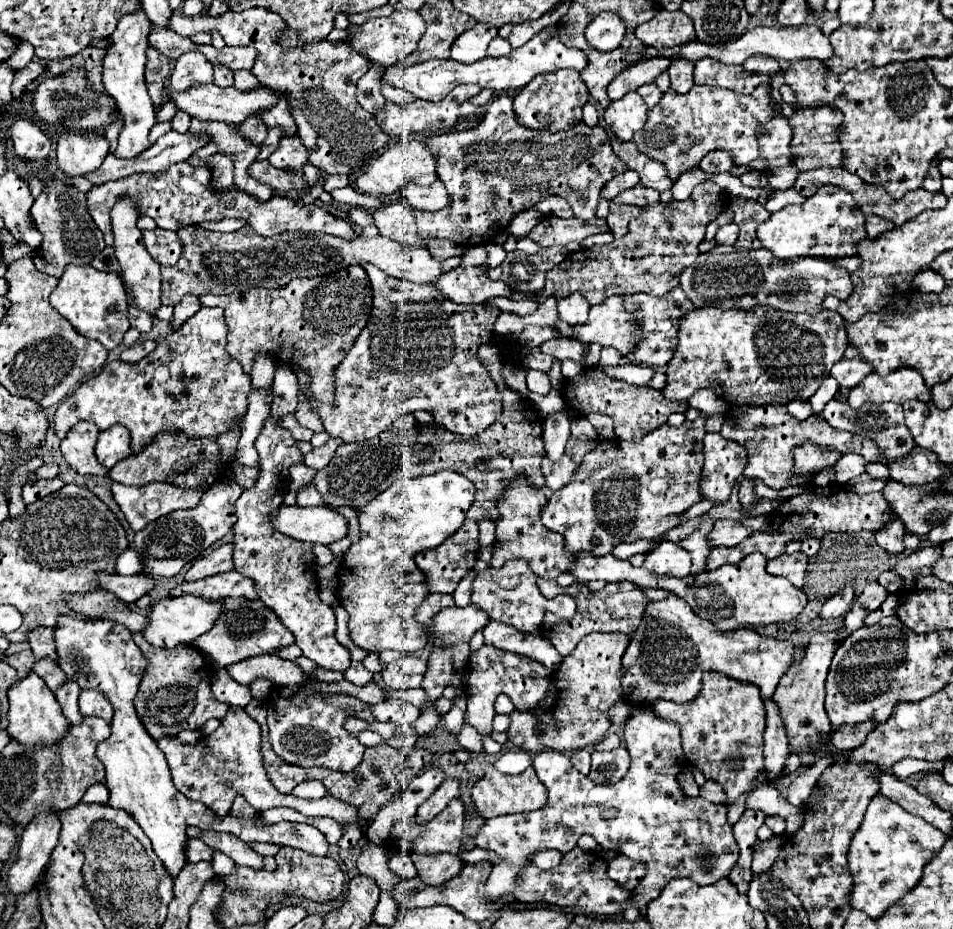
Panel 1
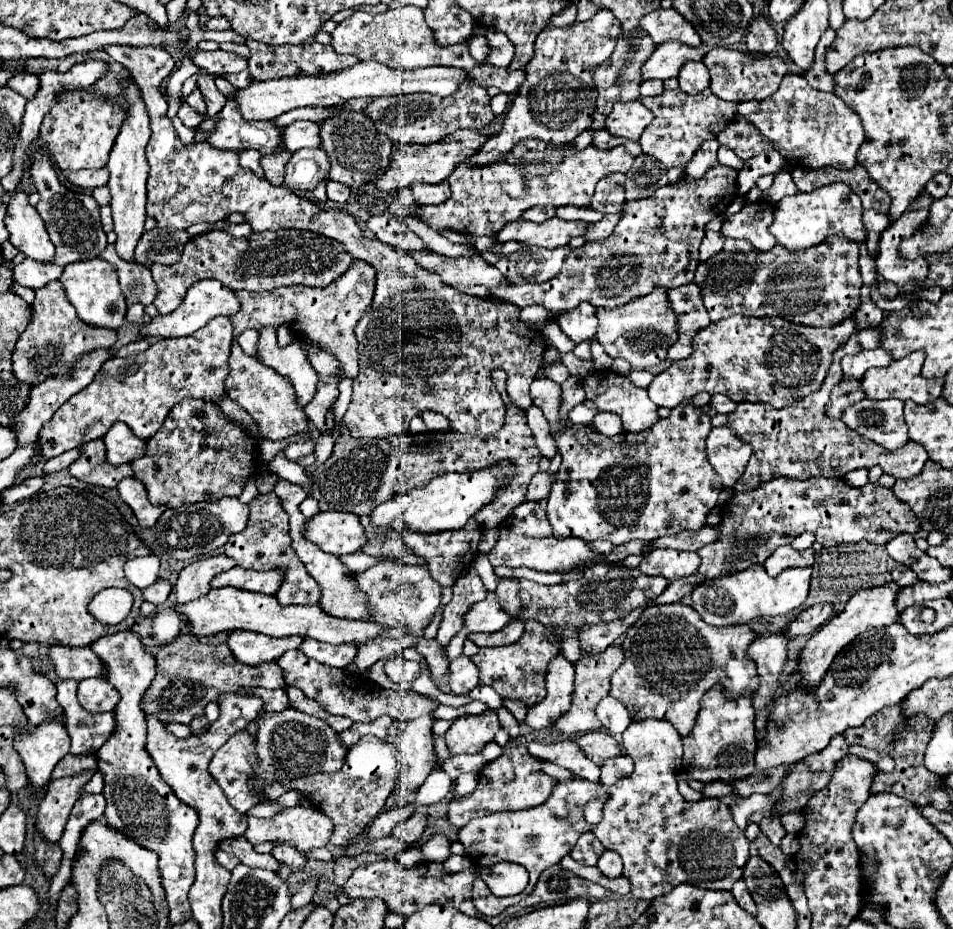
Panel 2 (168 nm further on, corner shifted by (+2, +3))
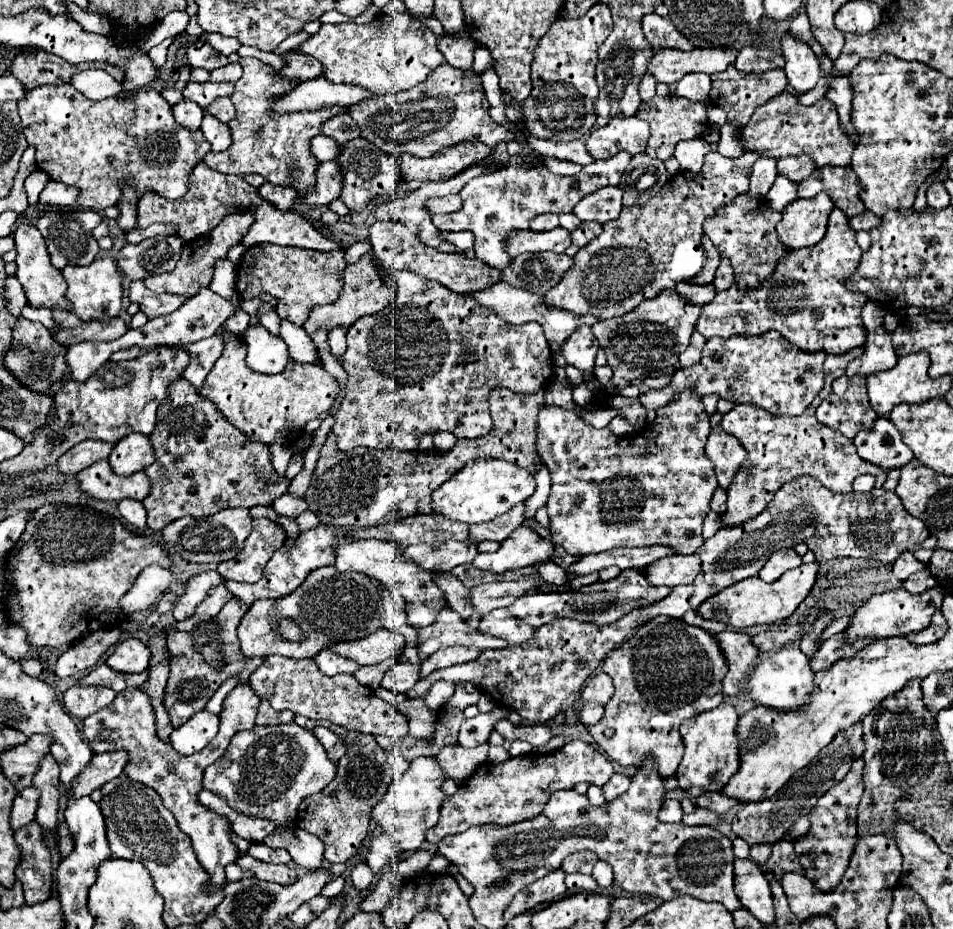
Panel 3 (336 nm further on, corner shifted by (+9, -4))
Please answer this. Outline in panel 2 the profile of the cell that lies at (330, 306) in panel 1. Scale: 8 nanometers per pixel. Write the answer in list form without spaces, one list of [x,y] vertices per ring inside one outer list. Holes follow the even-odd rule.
[[[354,259],[344,275],[332,281],[326,289],[310,289],[306,285],[290,285],[278,287],[272,291],[234,291],[240,299],[240,311],[230,315],[234,325],[234,337],[238,337],[244,329],[264,329],[286,325],[296,341],[312,341],[318,347],[332,353],[342,373],[338,373],[338,381],[352,379],[358,375],[358,341],[354,337],[354,327],[358,319],[370,309],[374,297],[374,269],[366,261]]]

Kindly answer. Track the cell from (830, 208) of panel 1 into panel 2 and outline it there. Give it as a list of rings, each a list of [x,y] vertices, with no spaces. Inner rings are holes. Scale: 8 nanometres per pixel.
[[[830,183],[814,189],[812,193],[796,193],[792,197],[784,197],[776,205],[774,221],[770,225],[770,235],[774,235],[776,241],[790,253],[806,251],[822,243],[828,235],[840,231],[858,245],[866,243],[866,231],[862,225],[862,203],[846,183]]]

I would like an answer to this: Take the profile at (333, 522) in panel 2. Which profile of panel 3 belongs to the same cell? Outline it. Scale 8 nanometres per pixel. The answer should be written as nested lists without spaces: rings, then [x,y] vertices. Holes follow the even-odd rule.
[[[341,540],[335,550],[335,568],[339,572],[355,570],[363,572],[369,578],[385,584],[395,594],[403,596],[407,602],[407,624],[413,628],[429,626],[437,620],[437,612],[447,604],[443,590],[437,588],[433,580],[433,572],[421,568],[413,560],[405,560],[403,550],[395,542],[381,542],[381,540]]]

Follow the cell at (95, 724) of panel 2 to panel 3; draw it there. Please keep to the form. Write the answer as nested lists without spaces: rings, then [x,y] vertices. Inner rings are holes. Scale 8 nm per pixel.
[[[239,684],[237,688],[233,688],[229,692],[229,696],[225,698],[223,710],[219,714],[219,718],[221,718],[219,734],[201,752],[195,752],[191,756],[181,756],[169,744],[165,744],[157,738],[155,722],[151,722],[153,708],[151,708],[149,696],[141,688],[127,688],[127,690],[119,692],[111,706],[107,706],[107,708],[95,712],[91,718],[83,720],[83,734],[85,734],[91,750],[95,750],[97,754],[111,752],[111,750],[129,752],[131,760],[125,768],[125,774],[131,780],[137,780],[137,782],[153,788],[161,796],[165,808],[173,812],[179,828],[191,838],[197,860],[211,876],[211,882],[209,882],[211,890],[217,890],[219,886],[225,884],[225,866],[235,862],[237,848],[229,838],[227,818],[215,814],[213,810],[207,810],[197,800],[199,790],[203,790],[203,784],[201,784],[203,770],[217,760],[217,752],[227,750],[227,744],[237,730],[249,730],[255,726],[259,702],[261,702],[259,696],[255,696],[255,692],[251,690],[249,684]]]

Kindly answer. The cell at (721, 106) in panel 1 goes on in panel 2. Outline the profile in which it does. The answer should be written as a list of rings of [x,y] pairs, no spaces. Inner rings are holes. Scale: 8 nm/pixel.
[[[674,89],[640,101],[654,113],[654,121],[644,129],[638,143],[646,155],[658,159],[662,165],[666,165],[666,169],[688,165],[690,157],[694,157],[694,149],[698,149],[702,141],[716,137],[738,115],[738,103],[722,101],[710,89],[704,89],[698,95],[686,95],[680,89]]]

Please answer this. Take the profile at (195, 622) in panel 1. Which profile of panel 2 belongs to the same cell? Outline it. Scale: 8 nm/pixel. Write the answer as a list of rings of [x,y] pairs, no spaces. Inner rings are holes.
[[[222,587],[212,589],[208,595],[200,597],[198,601],[190,601],[186,605],[174,603],[170,605],[172,611],[184,615],[190,625],[190,633],[198,633],[202,637],[210,637],[222,631],[234,631],[234,629],[248,629],[258,631],[272,637],[284,637],[284,635],[300,635],[300,637],[312,637],[324,643],[364,643],[368,639],[376,639],[384,627],[374,625],[372,621],[350,621],[350,619],[338,619],[330,617],[328,613],[322,613],[318,605],[280,605],[274,595],[262,595],[262,593],[250,593],[236,587]]]

